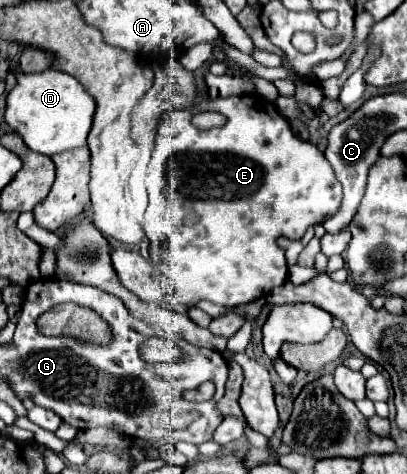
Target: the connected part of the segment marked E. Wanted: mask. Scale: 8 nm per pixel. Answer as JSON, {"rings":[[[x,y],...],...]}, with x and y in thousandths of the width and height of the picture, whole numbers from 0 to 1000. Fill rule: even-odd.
{"rings":[[[600,198],[600,203],[565,203],[565,207],[531,207],[531,211],[501,211],[491,219],[482,219],[477,228],[457,228],[457,232],[418,232],[398,245],[388,274],[383,274],[383,300],[378,300],[378,321],[373,321],[373,338],[364,346],[364,367],[359,367],[359,397],[364,397],[364,439],[354,451],[354,489],[369,506],[369,544],[383,570],[393,570],[418,595],[428,595],[432,603],[432,620],[442,620],[442,637],[457,646],[472,646],[486,633],[516,633],[526,641],[541,646],[585,646],[585,641],[604,641],[634,629],[649,629],[668,608],[688,603],[703,595],[708,586],[708,565],[703,565],[703,544],[698,544],[698,527],[683,519],[683,502],[742,502],[752,481],[762,473],[776,473],[786,460],[796,456],[816,456],[840,422],[840,392],[835,384],[821,376],[816,350],[806,346],[806,338],[796,333],[796,325],[762,300],[742,300],[732,295],[717,274],[708,253],[683,236],[678,219],[658,215],[654,207],[634,203],[634,198]],[[482,236],[541,236],[560,249],[560,257],[545,270],[521,270],[521,274],[486,274],[472,266],[472,245]],[[398,506],[413,506],[413,523],[398,523]]]}

